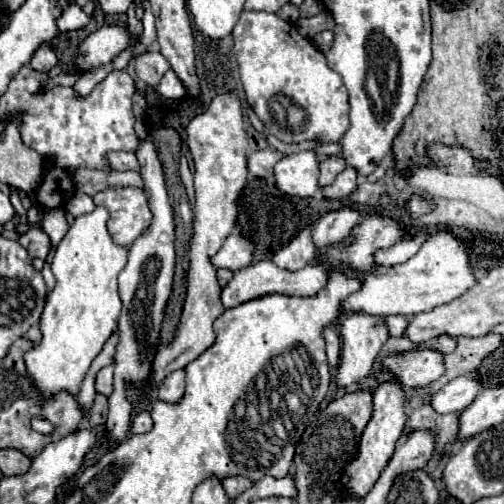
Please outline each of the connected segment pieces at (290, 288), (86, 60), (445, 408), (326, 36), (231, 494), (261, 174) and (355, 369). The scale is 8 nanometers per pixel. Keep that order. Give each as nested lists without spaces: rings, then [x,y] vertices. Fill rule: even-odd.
[[[260,260],[260,262],[252,262],[250,266],[242,268],[242,270],[236,270],[232,280],[222,288],[222,304],[226,308],[234,308],[246,300],[252,300],[252,298],[260,298],[264,294],[290,294],[290,296],[312,296],[316,294],[322,286],[326,284],[326,268],[324,266],[304,266],[302,270],[298,272],[290,272],[290,270],[280,270],[274,262],[270,260]]]
[[[102,26],[80,44],[80,56],[74,58],[76,70],[92,70],[102,64],[108,64],[128,44],[132,44],[132,40],[128,36],[126,26]]]
[[[476,374],[460,376],[448,382],[438,394],[434,394],[430,406],[438,414],[460,414],[466,406],[472,404],[478,390],[480,390],[480,382]]]
[[[326,30],[326,32],[318,32],[316,36],[314,36],[314,44],[322,50],[322,52],[328,52],[330,50],[330,46],[332,46],[332,32],[330,30]]]
[[[232,476],[232,478],[226,478],[226,480],[222,482],[222,486],[224,486],[224,492],[228,494],[228,498],[234,500],[234,498],[238,498],[244,490],[248,490],[248,486],[252,486],[252,482],[250,482],[248,478],[244,478],[244,476]]]
[[[274,148],[256,150],[248,156],[248,170],[256,178],[268,178],[268,176],[272,176],[272,168],[280,158],[284,158],[284,154],[280,150],[274,150]]]
[[[364,312],[348,314],[342,320],[342,324],[340,324],[340,334],[342,334],[344,342],[342,342],[342,356],[340,356],[340,366],[338,366],[336,382],[338,382],[338,386],[348,386],[348,384],[358,382],[358,380],[368,376],[376,356],[380,354],[384,342],[390,338],[390,334],[388,334],[386,318],[364,314]]]

